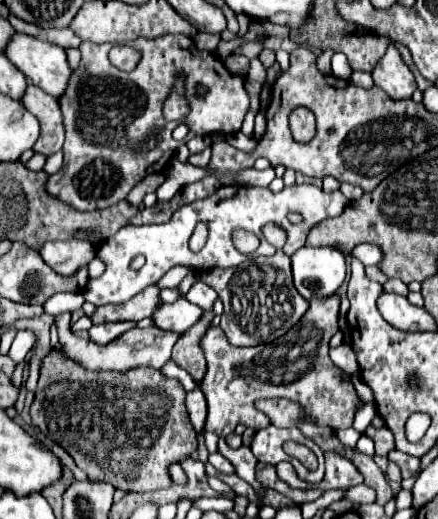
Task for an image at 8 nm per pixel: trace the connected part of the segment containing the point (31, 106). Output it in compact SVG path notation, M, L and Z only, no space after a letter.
M29 84L27 92L23 96L23 104L41 122L41 136L39 136L33 150L41 152L45 156L59 152L63 146L63 140L65 140L63 114L59 108L59 98L47 96L47 92Z

